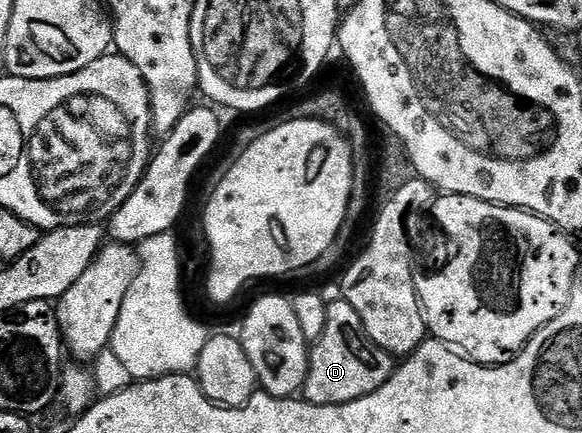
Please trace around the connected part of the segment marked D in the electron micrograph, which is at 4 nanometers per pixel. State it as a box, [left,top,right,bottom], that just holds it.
[302,297,394,405]

